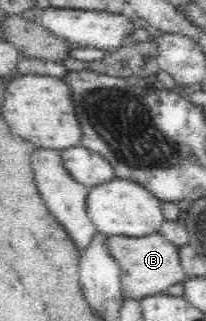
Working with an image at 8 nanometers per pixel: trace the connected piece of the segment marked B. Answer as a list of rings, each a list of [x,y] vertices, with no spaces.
[[[157,233],[138,238],[108,235],[106,247],[120,267],[123,298],[140,300],[147,296],[166,293],[169,286],[182,282],[186,277],[180,262],[178,247]]]

